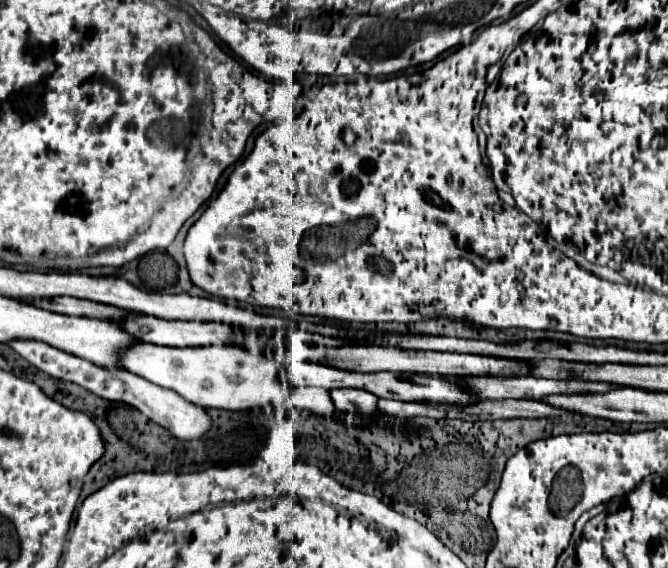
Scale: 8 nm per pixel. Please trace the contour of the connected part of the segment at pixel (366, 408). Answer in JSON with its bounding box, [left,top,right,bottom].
[330,389,378,415]

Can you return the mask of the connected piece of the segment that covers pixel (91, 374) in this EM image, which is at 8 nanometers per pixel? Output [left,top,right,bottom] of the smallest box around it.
[8,341,210,439]

